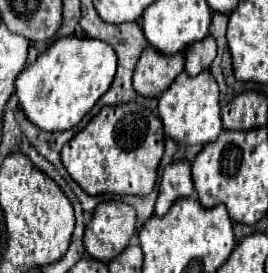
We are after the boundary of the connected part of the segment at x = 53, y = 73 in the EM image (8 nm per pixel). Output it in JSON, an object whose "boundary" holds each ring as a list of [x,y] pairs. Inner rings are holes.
{"boundary":[[[64,36],[58,38],[38,60],[24,68],[16,78],[16,96],[20,108],[36,124],[48,132],[74,128],[92,106],[104,96],[116,74],[116,54],[110,44],[94,38]]]}

